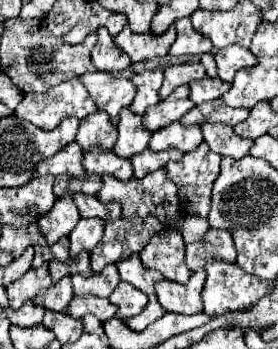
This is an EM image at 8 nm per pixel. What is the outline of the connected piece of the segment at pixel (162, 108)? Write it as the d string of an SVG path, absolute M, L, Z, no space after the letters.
M177 87L167 99L159 101L155 107L149 107L149 111L143 115L143 127L155 133L173 121L179 121L191 107L195 107L195 103L189 99L189 87Z

